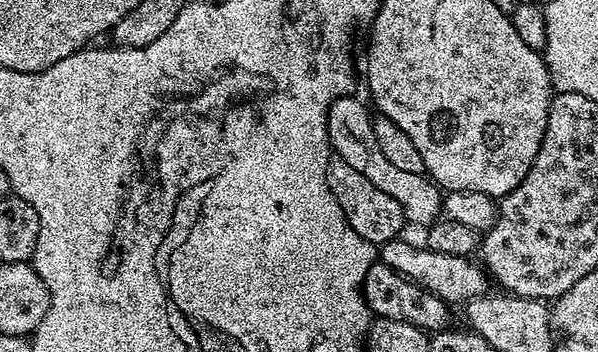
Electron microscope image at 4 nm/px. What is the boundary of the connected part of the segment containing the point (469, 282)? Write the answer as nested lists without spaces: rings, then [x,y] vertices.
[[[393,240],[383,243],[378,250],[379,261],[385,262],[387,266],[394,268],[394,272],[406,276],[412,282],[417,282],[443,302],[467,304],[481,297],[489,289],[487,286],[490,286],[490,279],[487,273],[471,257],[446,256],[442,252],[434,252],[427,248],[415,250],[410,243],[404,241]]]

